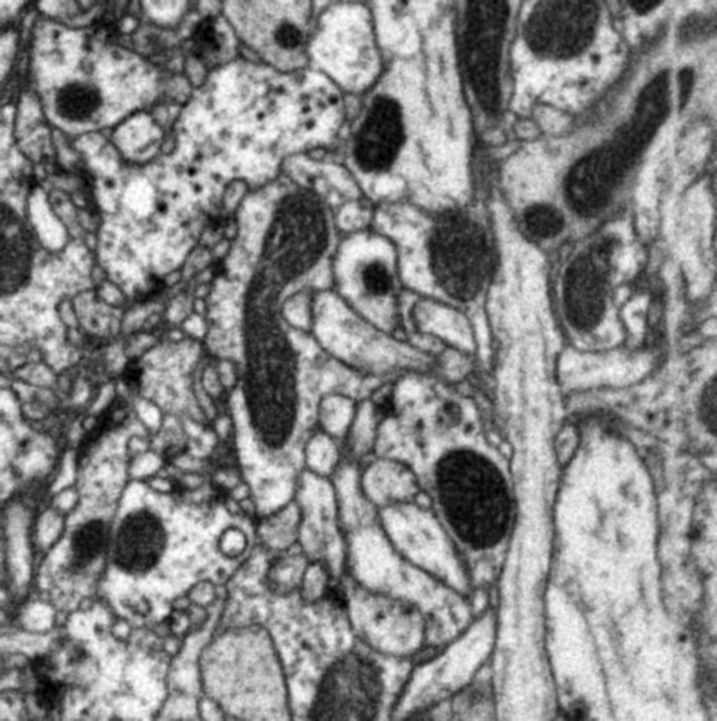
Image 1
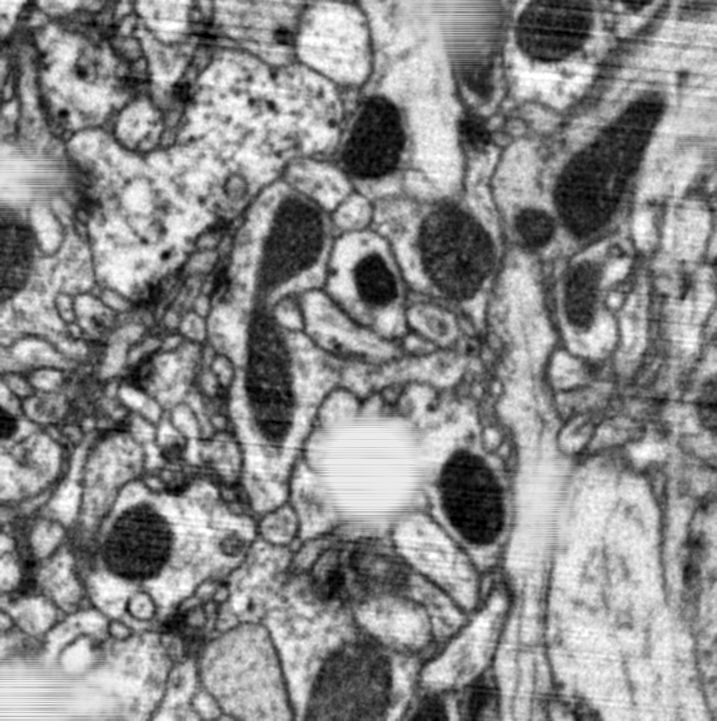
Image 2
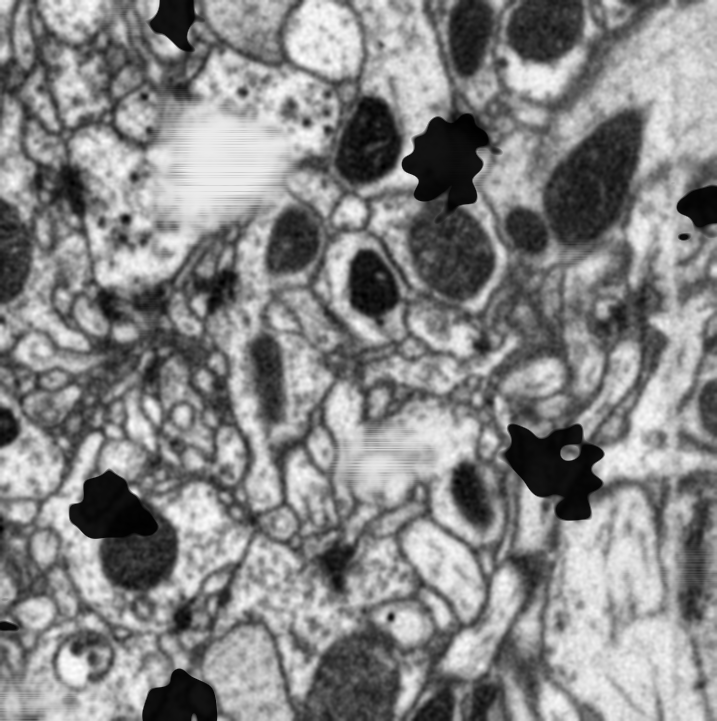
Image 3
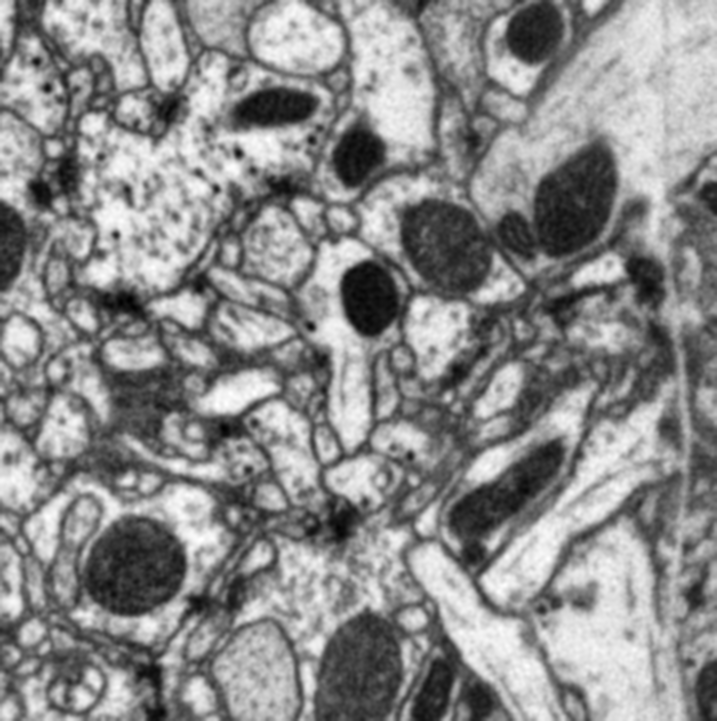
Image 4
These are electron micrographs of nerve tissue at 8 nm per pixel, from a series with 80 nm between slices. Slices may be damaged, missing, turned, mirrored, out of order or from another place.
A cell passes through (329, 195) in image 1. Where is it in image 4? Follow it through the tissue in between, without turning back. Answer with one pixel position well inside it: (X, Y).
(308, 212)

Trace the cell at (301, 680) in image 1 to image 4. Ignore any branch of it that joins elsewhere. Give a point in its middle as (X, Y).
(337, 596)

